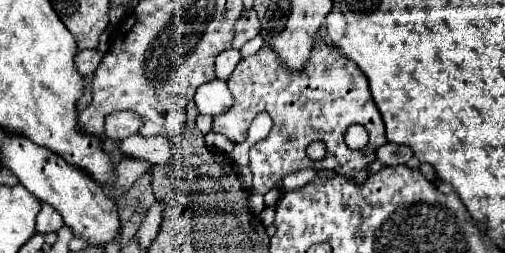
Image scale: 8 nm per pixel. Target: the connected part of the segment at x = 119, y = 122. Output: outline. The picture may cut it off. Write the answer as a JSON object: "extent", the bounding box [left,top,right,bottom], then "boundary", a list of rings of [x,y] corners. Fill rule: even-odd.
{"extent":[106,112,142,138],"boundary":[[[114,112],[110,116],[106,116],[106,136],[108,138],[128,138],[132,134],[136,134],[142,128],[142,118],[138,118],[138,114],[134,112]]]}

